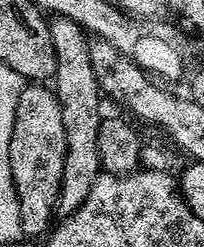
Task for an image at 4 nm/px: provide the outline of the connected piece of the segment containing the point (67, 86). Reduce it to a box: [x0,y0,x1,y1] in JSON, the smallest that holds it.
[52,22,102,214]

